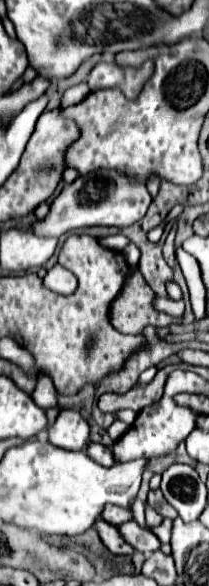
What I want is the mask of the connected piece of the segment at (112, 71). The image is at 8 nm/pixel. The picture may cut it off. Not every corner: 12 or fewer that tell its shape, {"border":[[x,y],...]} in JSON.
{"border":[[101,60],[89,72],[89,90],[121,88],[141,92],[153,60],[141,68],[121,68]]}

